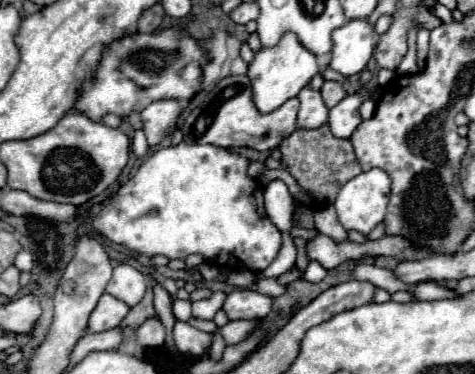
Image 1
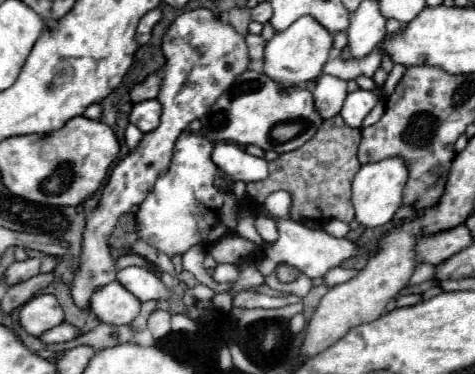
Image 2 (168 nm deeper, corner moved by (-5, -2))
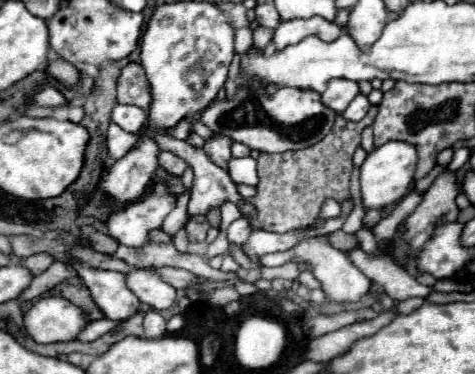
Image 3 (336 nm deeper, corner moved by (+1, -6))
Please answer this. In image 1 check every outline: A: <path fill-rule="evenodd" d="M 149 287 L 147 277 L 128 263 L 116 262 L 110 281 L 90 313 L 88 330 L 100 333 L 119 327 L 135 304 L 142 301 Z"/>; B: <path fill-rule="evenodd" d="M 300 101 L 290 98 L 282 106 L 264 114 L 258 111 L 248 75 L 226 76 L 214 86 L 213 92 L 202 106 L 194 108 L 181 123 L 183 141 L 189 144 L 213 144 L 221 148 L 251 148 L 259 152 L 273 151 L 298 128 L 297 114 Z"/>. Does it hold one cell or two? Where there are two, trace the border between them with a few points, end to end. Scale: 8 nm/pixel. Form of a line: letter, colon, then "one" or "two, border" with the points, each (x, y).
A: two, border (105, 293), (110, 293), (131, 306)
B: one

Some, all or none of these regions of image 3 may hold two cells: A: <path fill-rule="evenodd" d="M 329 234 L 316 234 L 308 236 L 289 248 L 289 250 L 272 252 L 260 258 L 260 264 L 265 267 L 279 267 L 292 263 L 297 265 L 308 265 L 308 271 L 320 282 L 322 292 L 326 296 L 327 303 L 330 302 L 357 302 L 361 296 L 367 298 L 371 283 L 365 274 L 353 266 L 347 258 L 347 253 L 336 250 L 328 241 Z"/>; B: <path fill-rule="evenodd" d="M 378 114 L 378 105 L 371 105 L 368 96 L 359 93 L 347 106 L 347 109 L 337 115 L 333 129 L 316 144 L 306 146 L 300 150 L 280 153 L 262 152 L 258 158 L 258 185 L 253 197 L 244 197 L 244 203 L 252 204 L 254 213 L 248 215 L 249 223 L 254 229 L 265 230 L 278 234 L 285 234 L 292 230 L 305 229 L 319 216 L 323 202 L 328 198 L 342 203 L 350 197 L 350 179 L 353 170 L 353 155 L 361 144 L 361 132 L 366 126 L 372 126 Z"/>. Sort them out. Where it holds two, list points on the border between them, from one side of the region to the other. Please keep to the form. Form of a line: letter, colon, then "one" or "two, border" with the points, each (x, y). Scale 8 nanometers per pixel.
A: one
B: two, border (371, 105), (366, 113), (357, 121), (349, 120), (340, 115)

